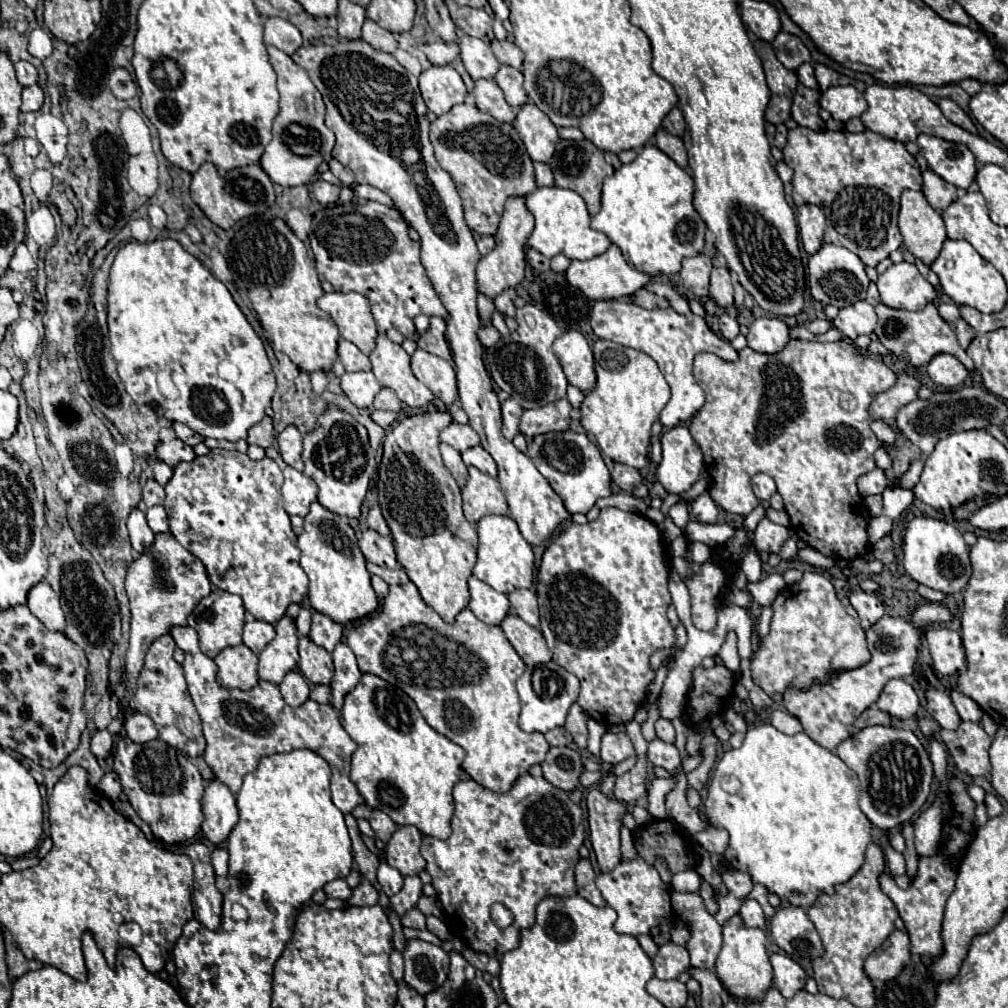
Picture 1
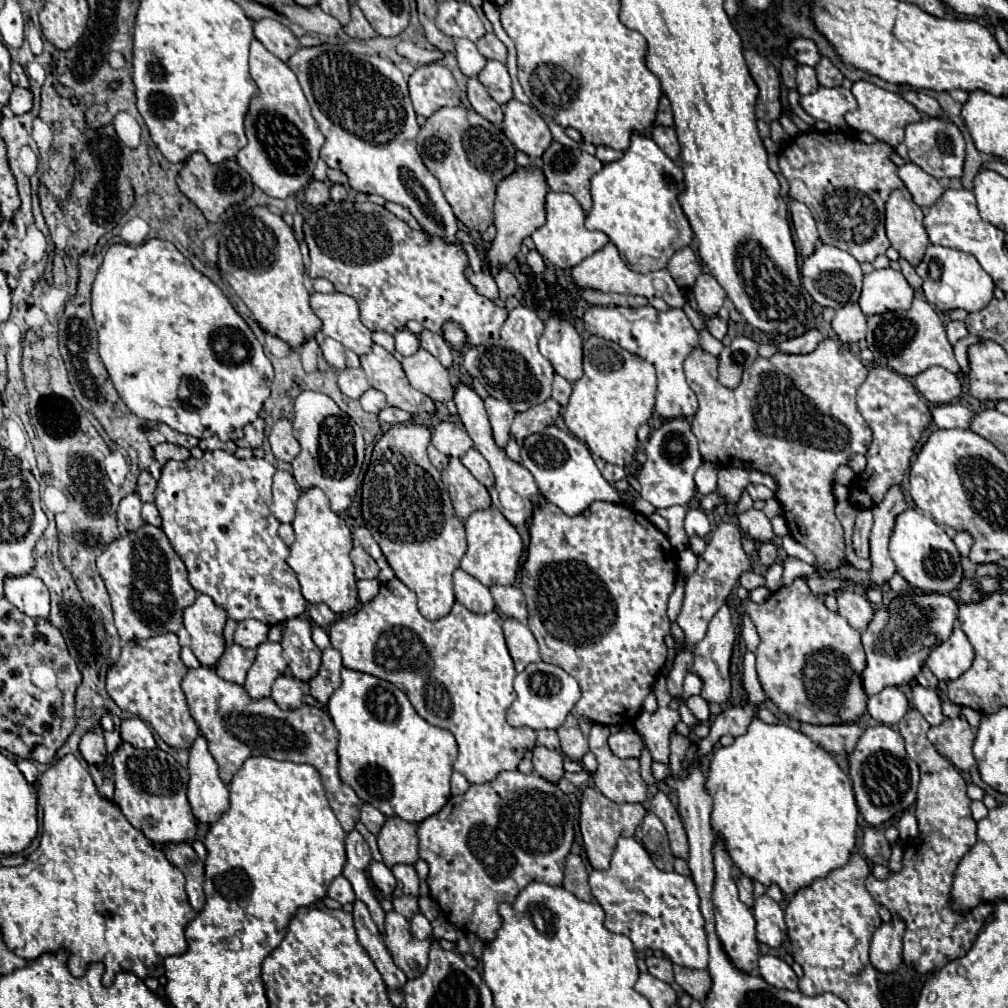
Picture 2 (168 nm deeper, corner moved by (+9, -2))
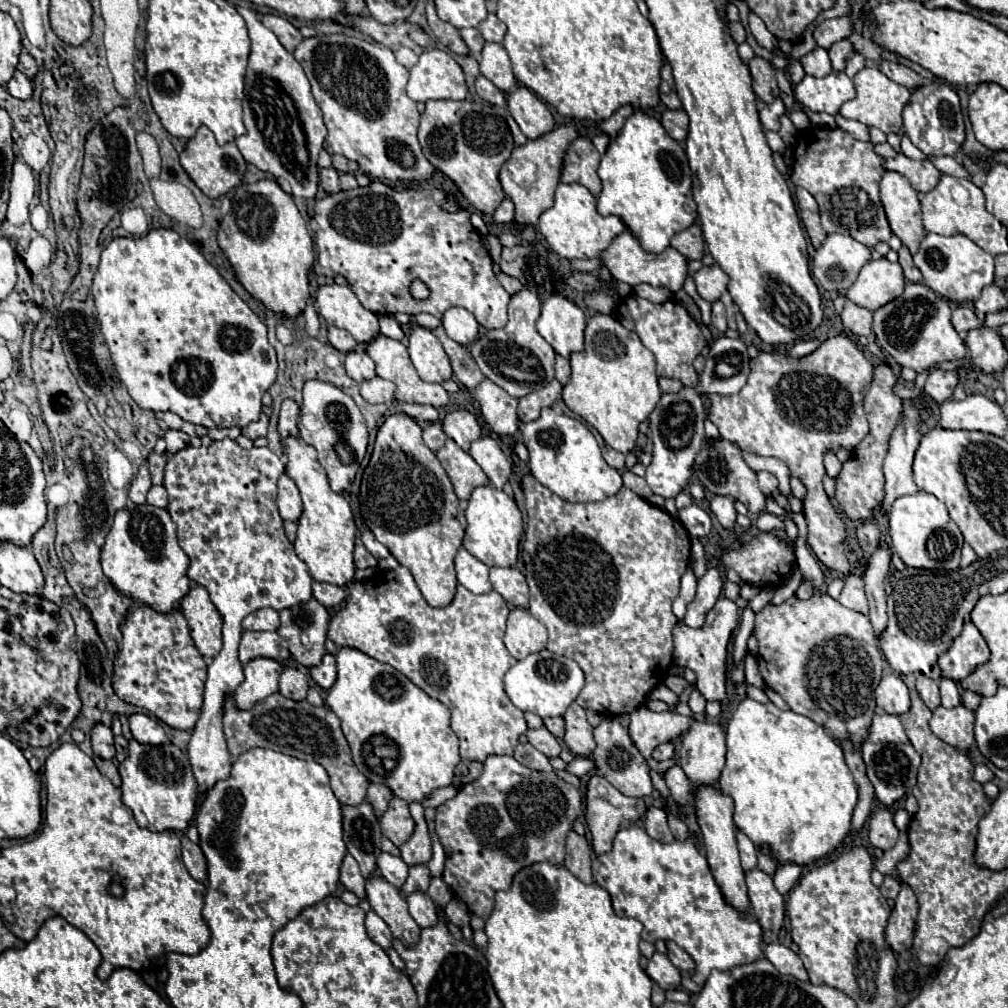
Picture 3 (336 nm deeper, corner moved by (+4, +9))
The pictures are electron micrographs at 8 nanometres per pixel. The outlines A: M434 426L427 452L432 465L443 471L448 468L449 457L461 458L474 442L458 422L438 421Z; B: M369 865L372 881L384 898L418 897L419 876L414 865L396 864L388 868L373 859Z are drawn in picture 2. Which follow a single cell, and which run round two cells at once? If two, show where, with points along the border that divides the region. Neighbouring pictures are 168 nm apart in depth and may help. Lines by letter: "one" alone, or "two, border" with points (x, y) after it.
A: two, border (431, 442), (439, 451), (449, 456)
B: two, border (391, 868), (390, 870), (396, 882), (390, 897)

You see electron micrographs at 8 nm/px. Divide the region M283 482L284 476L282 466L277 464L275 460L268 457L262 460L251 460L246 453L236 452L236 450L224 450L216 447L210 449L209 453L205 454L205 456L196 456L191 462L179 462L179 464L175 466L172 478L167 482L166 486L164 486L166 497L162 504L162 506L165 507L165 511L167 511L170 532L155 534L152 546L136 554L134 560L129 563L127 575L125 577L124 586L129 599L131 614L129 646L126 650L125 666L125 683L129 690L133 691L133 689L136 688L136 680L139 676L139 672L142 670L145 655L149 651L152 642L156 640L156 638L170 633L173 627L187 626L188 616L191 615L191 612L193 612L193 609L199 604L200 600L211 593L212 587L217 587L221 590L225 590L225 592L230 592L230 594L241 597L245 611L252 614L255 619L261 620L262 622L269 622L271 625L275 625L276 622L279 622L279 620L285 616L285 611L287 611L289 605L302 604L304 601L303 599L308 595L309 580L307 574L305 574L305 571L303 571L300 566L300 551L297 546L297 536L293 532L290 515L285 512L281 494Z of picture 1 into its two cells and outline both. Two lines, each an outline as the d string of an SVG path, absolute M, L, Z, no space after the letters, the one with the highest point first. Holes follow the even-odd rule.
M222 448L210 449L205 456L191 462L179 462L165 489L165 507L170 533L177 542L205 566L212 587L241 597L245 611L257 620L275 625L289 605L301 605L308 595L308 576L302 570L290 515L285 512L281 488L284 482L282 466L271 458L251 460L246 453Z
M157 533L152 546L135 555L124 582L131 614L129 646L126 650L126 679L129 690L136 688L144 658L152 642L176 626L187 626L188 616L202 598L211 593L203 562L177 542L170 533Z

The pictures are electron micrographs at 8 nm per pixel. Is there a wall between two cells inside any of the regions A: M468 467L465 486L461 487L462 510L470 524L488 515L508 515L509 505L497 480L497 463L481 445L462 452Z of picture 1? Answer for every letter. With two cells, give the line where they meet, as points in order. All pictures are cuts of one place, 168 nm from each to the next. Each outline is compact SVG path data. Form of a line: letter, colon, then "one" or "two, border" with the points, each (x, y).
A: two, border (468, 467), (473, 465), (496, 479)

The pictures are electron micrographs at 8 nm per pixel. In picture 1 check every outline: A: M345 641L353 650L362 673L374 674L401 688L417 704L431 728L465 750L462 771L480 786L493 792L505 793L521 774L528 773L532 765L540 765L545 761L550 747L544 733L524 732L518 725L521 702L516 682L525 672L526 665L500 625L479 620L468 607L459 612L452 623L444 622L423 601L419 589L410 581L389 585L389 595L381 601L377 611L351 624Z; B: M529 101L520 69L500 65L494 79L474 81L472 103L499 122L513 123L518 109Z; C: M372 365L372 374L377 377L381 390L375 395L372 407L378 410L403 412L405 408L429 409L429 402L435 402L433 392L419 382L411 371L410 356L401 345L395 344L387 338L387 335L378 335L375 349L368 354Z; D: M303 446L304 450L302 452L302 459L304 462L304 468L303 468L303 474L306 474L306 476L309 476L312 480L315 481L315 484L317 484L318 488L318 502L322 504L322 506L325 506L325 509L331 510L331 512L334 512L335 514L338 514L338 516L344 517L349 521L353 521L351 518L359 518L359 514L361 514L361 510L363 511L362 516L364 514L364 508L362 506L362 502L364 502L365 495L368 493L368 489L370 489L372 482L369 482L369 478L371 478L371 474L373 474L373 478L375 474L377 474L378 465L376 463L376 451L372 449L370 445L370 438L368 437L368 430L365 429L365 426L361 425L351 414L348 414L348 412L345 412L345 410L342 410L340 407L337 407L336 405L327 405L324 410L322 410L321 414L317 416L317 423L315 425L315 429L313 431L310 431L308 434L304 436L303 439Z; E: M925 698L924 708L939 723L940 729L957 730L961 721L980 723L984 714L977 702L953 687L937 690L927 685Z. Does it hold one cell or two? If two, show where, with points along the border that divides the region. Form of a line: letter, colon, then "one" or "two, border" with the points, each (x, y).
A: one
B: two, border (494, 79), (502, 91), (504, 99), (516, 110)
C: two, border (382, 387), (389, 387), (403, 406)
D: one
E: two, border (949, 689), (950, 700), (961, 720)

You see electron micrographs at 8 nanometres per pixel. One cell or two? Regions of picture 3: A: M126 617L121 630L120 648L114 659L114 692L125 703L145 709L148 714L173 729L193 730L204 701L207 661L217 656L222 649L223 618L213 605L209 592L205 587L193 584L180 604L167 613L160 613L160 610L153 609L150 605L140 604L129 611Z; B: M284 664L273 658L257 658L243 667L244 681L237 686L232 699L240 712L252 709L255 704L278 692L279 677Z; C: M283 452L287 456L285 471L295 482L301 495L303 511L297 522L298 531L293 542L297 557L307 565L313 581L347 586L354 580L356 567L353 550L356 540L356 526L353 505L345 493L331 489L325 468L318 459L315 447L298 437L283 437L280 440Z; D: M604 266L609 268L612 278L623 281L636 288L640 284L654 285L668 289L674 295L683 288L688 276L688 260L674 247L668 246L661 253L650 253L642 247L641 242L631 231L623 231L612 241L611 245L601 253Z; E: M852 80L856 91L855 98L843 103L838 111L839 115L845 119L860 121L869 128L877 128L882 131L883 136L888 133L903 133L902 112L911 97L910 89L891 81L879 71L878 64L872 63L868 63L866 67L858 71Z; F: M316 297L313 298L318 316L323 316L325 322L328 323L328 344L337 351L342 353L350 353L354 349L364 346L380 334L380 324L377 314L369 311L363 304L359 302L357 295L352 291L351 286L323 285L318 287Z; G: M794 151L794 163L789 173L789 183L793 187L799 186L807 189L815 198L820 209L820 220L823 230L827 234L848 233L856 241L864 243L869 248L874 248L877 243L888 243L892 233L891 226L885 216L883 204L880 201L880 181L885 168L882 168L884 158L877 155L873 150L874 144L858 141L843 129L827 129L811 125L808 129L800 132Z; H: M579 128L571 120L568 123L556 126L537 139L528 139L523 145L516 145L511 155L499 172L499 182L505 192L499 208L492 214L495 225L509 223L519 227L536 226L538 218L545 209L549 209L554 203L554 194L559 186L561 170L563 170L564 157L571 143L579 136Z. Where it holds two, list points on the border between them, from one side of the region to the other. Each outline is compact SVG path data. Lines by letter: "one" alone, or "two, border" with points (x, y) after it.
A: two, border (179, 605), (194, 647), (207, 660)
B: one
C: one
D: one
E: one
F: two, border (328, 326), (334, 325), (344, 328), (359, 346)
G: one
H: two, border (506, 197), (508, 196), (512, 200), (515, 210), (513, 219), (515, 224)

